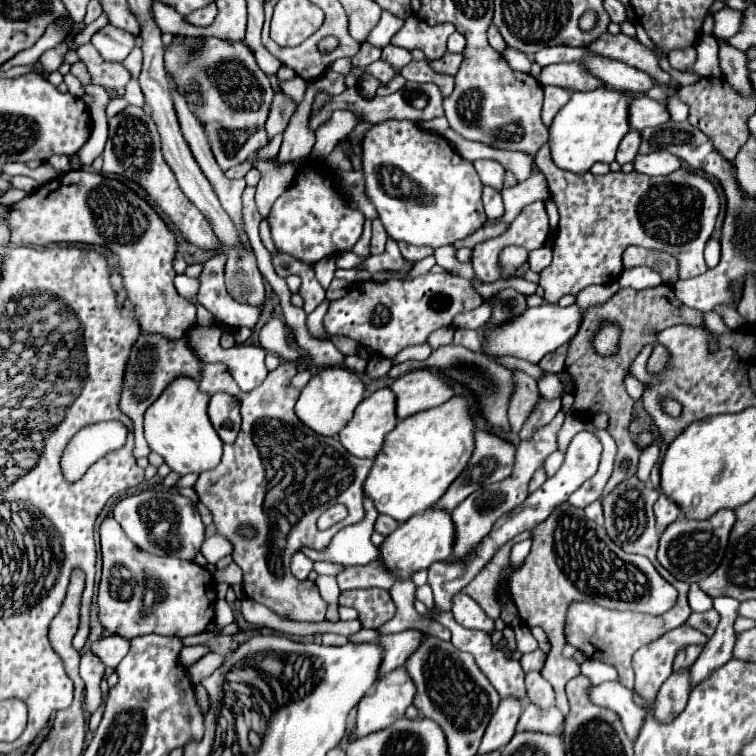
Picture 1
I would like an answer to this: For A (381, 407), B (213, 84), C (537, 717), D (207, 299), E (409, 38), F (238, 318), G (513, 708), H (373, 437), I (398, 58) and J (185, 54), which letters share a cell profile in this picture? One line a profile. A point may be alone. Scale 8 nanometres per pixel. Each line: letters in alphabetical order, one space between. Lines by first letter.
A H
B J
C
D F
E
G
I

